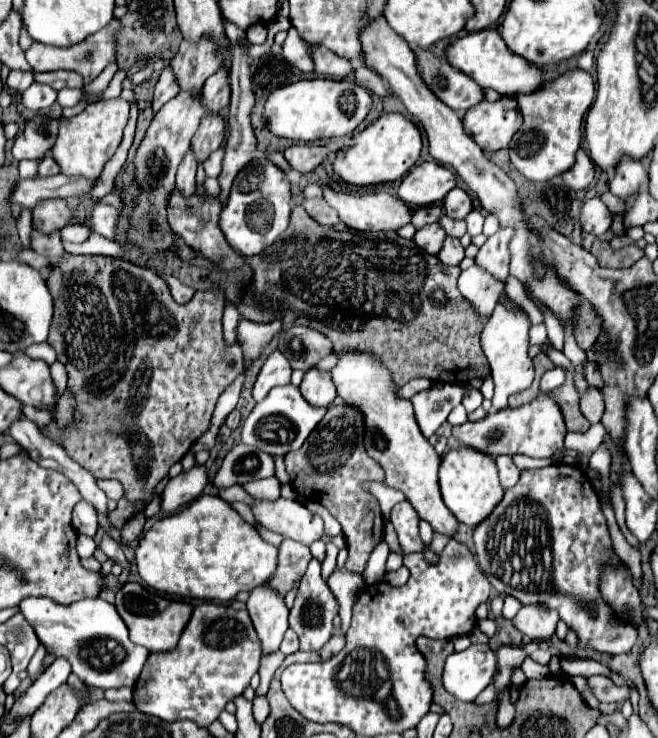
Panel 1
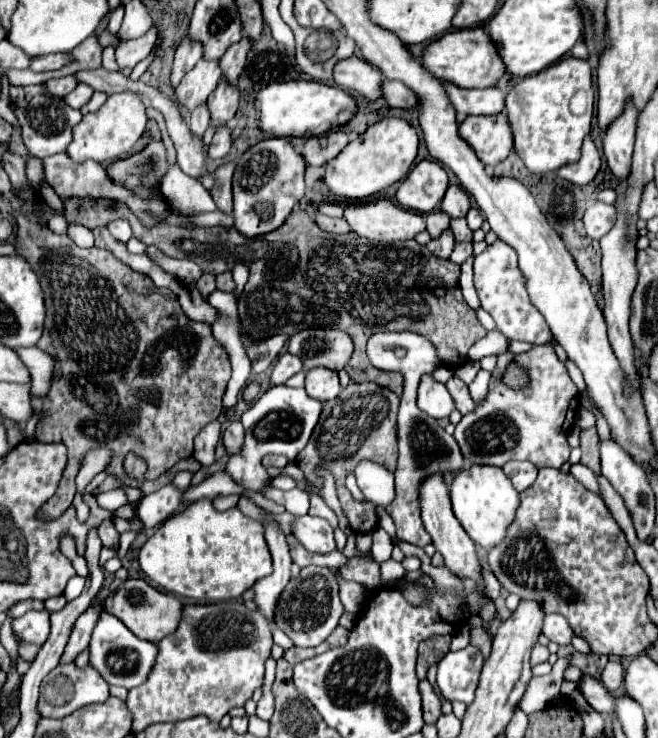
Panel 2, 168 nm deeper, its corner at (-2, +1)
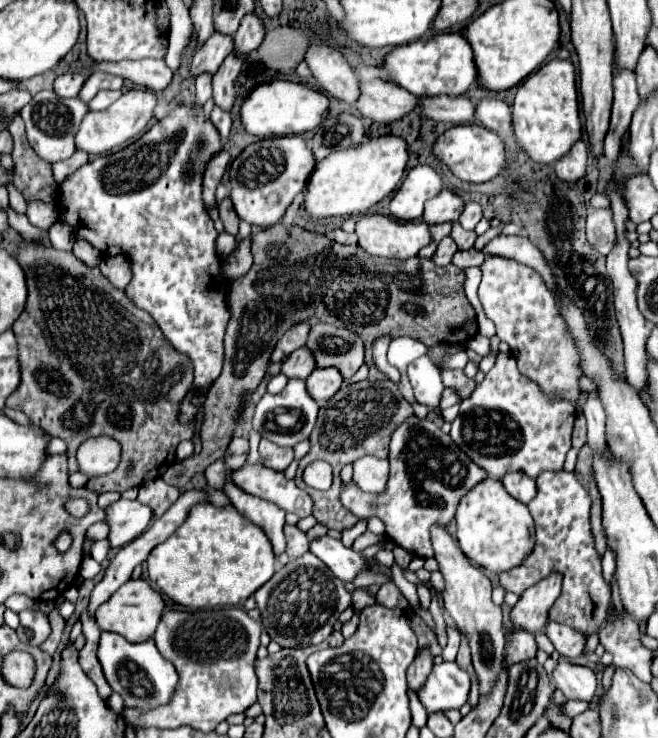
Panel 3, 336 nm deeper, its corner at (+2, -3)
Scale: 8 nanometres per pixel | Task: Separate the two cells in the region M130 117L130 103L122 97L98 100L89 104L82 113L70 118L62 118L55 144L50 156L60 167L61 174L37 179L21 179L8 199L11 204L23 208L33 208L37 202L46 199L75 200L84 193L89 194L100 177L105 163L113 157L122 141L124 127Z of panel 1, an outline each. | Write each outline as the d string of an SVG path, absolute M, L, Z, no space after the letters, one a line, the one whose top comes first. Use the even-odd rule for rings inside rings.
M122 97L98 100L89 104L82 113L62 118L50 156L55 159L64 176L84 176L95 180L100 177L105 163L113 157L122 141L124 127L130 117L130 103Z
M64 174L21 179L12 190L8 201L23 208L33 208L37 202L46 201L46 199L75 200L84 193L89 194L96 183L98 178L89 180L84 176L64 176Z

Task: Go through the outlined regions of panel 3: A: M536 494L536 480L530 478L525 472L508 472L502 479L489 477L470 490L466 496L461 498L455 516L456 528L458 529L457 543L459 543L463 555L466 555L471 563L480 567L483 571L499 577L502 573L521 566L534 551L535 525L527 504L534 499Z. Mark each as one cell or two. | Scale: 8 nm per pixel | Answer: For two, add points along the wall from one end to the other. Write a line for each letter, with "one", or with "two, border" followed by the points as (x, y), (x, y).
A: two, border (501, 479), (502, 487), (515, 499), (526, 504)

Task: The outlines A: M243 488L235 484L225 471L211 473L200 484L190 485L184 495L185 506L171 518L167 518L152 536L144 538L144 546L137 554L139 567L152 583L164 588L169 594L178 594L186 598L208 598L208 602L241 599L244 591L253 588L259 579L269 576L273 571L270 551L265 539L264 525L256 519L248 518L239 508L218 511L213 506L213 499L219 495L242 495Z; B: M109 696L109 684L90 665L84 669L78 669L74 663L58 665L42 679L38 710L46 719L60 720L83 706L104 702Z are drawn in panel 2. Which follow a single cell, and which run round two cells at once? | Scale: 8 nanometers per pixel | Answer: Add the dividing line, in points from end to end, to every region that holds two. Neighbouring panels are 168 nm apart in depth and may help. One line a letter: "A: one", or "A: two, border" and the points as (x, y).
A: two, border (211, 501), (207, 497), (201, 497), (186, 504)
B: one

